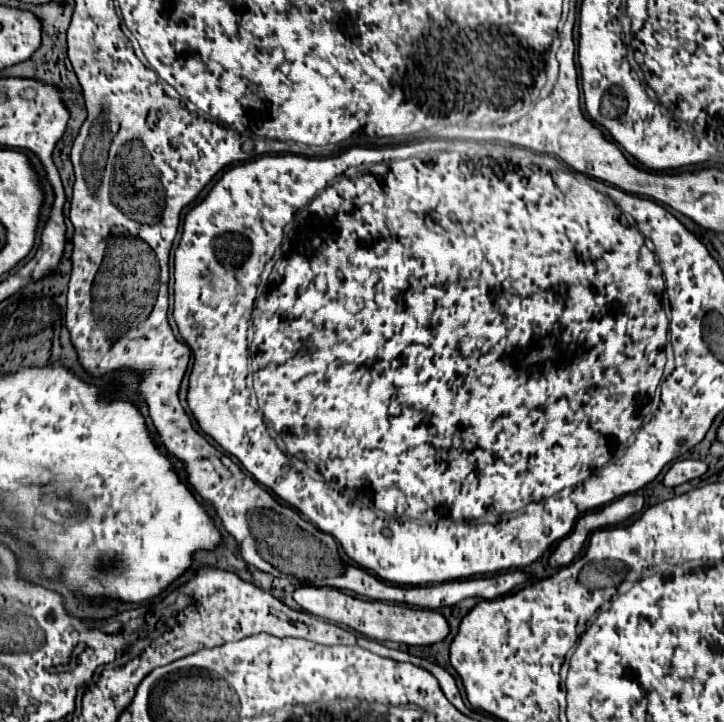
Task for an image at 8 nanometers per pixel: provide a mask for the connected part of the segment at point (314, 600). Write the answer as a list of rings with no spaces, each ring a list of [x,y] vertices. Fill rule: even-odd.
[[[303,585],[295,589],[293,599],[303,607],[303,611],[327,621],[335,621],[339,625],[347,625],[357,633],[377,641],[393,641],[405,645],[433,645],[443,641],[451,631],[447,619],[439,611],[417,609],[417,607],[397,605],[397,603],[383,603],[383,601],[363,601],[331,587]]]

